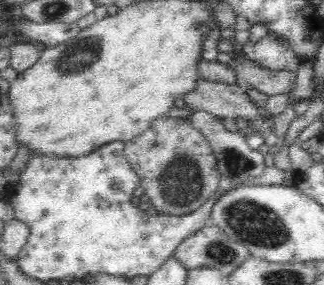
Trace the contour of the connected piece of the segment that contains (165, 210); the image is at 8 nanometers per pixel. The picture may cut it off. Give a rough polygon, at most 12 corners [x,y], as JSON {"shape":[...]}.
{"shape":[[157,117],[124,144],[139,193],[164,216],[221,186],[185,118]]}

